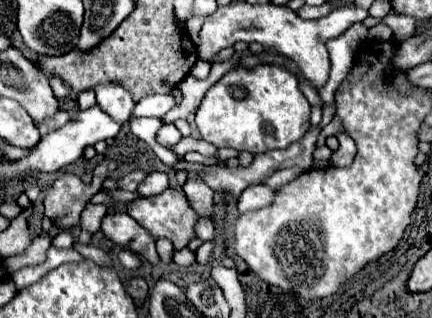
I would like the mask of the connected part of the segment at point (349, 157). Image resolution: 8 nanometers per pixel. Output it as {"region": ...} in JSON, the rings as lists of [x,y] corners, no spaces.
{"region":[[[336,135],[336,137],[340,141],[340,149],[332,153],[330,163],[334,167],[348,167],[354,161],[354,157],[356,157],[356,143],[348,135]]]}

